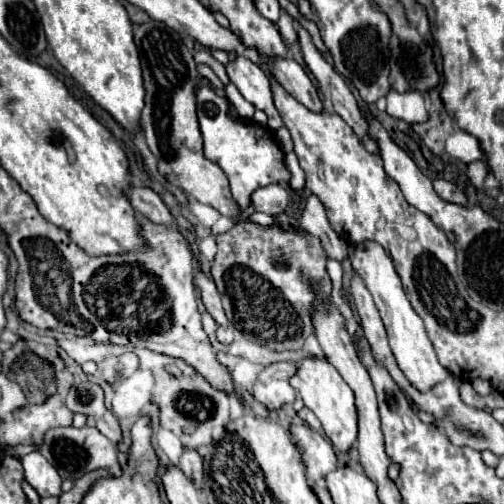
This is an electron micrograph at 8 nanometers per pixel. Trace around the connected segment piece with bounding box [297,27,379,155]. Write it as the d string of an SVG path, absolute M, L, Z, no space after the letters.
M297 27L299 33L299 41L301 41L301 49L303 49L303 57L307 67L311 69L311 73L315 75L315 79L319 81L321 89L325 91L325 95L331 99L335 113L343 117L343 121L355 131L355 135L359 137L361 145L373 153L379 155L379 147L377 147L377 139L371 137L369 133L369 123L365 119L365 115L361 113L351 89L347 87L347 83L343 81L343 77L321 57L321 53L315 49L315 45L311 43L309 33L303 27Z

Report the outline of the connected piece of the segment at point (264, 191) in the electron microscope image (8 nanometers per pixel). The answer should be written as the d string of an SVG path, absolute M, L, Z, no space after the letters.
M281 185L259 187L251 195L251 205L255 207L255 211L263 211L263 213L269 213L269 215L279 215L289 205L289 193Z

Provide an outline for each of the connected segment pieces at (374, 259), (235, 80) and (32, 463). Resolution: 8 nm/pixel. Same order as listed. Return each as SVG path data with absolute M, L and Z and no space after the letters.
M365 241L361 247L355 249L355 255L353 255L351 261L353 261L355 273L361 275L365 287L369 287L369 293L373 295L373 301L377 303L379 315L381 315L385 329L387 329L391 351L393 351L399 367L401 367L401 371L405 373L405 377L419 391L427 391L433 385L445 381L451 373L445 367L441 367L441 363L437 361L433 345L431 345L431 341L425 333L425 327L423 327L423 319L413 311L411 303L409 303L409 299L403 291L401 277L397 275L393 259L389 259L389 253L379 243Z
M239 55L227 63L227 75L229 75L231 83L239 89L239 93L249 103L255 105L255 109L261 109L267 113L267 117L269 117L267 125L271 129L277 131L279 127L283 127L283 121L273 105L269 79L261 67L257 67L255 63L249 63L249 59Z
M33 451L25 457L21 457L23 469L25 469L25 481L41 495L41 497L49 497L49 495L61 495L61 477L57 473L57 469L39 453Z

